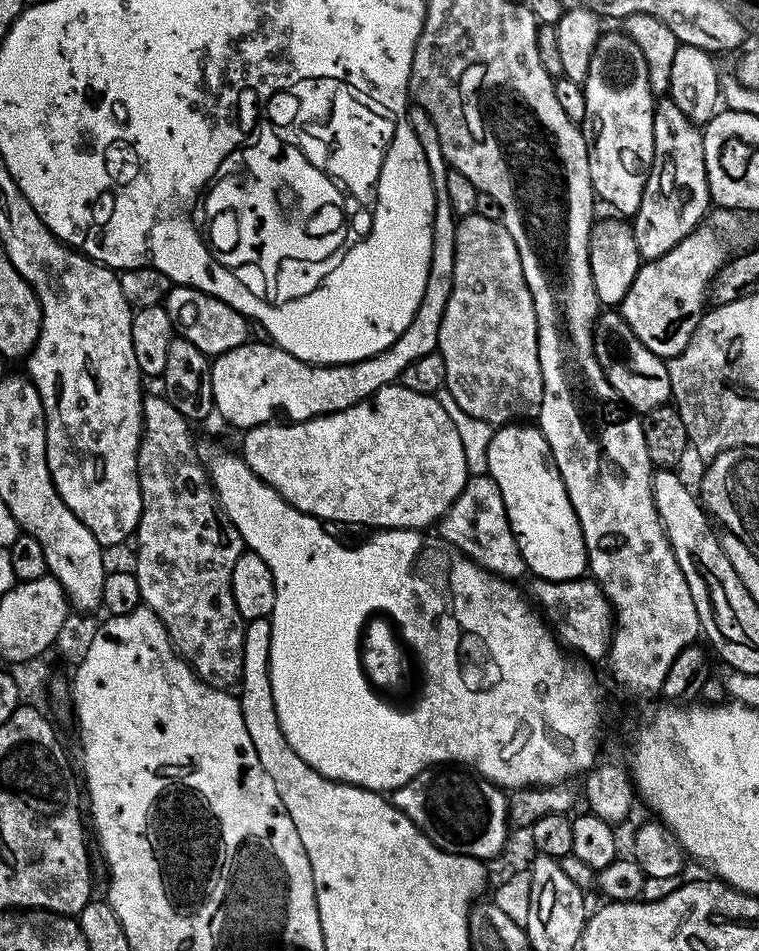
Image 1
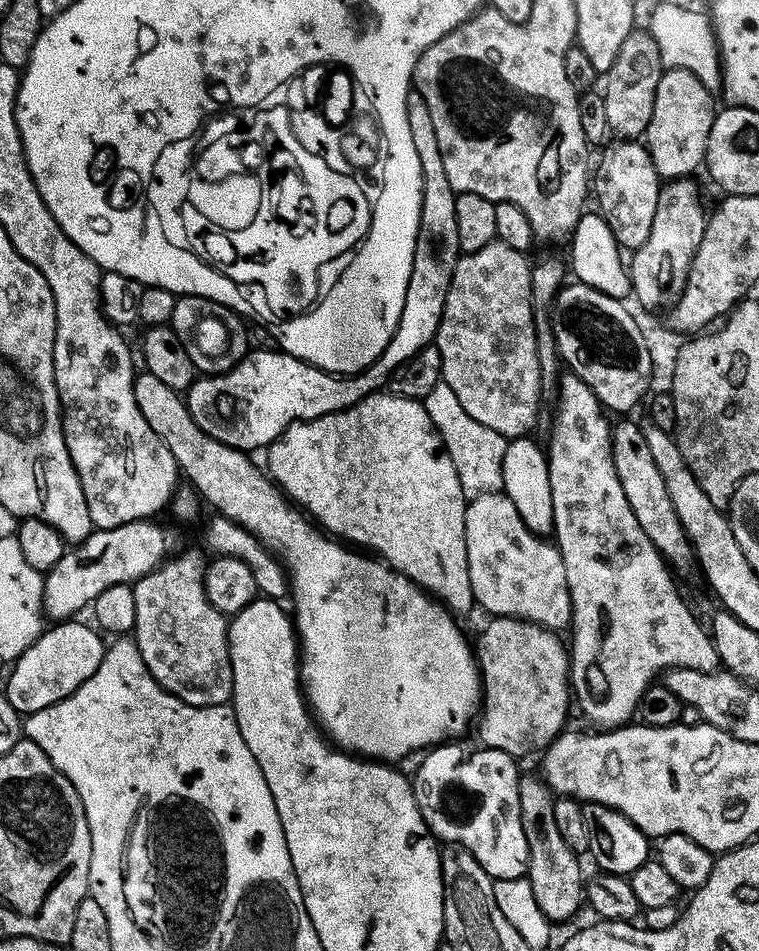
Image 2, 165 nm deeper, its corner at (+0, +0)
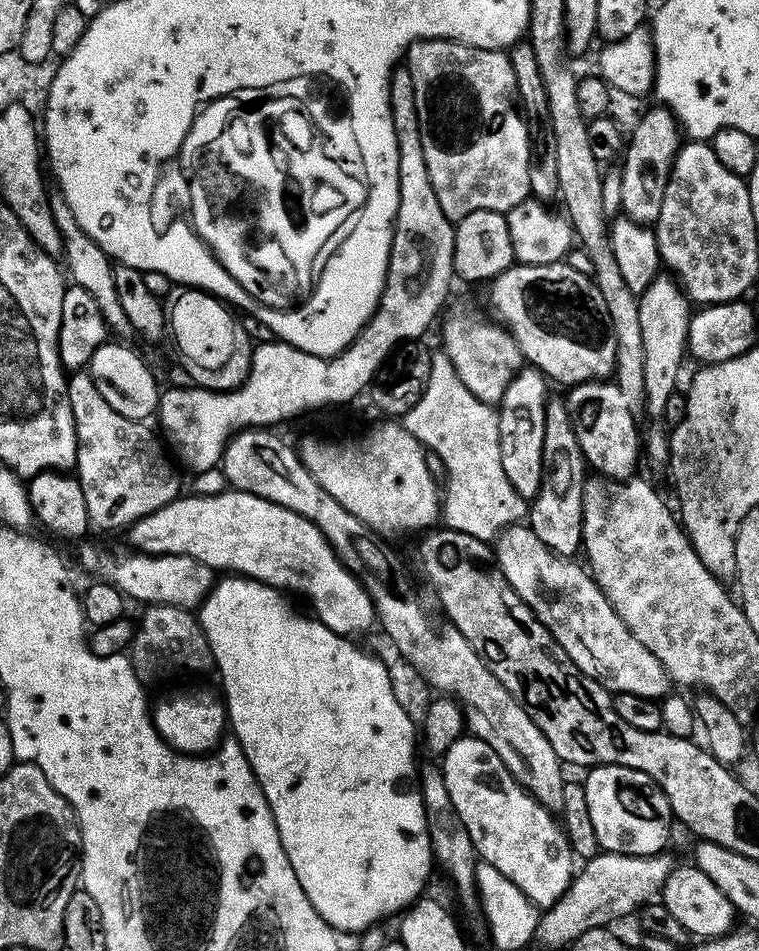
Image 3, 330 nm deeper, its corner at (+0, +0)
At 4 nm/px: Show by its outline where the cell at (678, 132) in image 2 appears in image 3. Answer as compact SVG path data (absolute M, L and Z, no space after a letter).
M665 106L655 107L639 120L632 136L629 135L623 155L624 162L620 166L622 169L621 211L631 220L645 226L657 223L661 214L668 176L681 141L678 121L671 109Z

